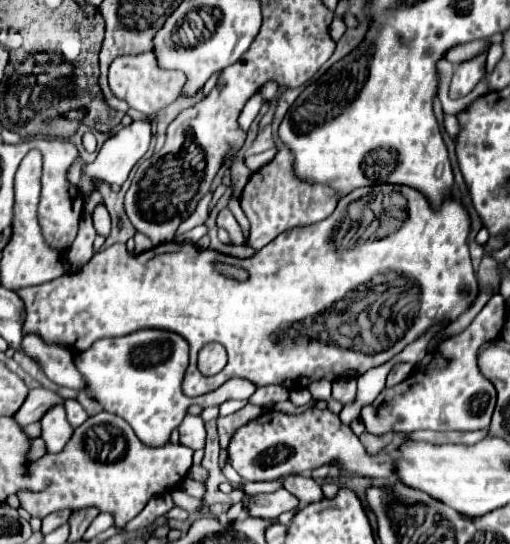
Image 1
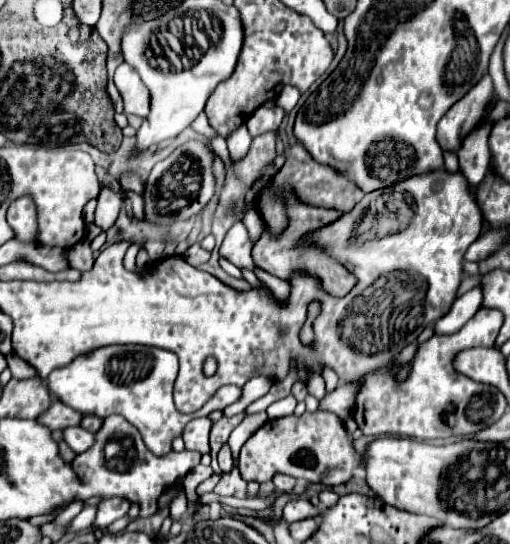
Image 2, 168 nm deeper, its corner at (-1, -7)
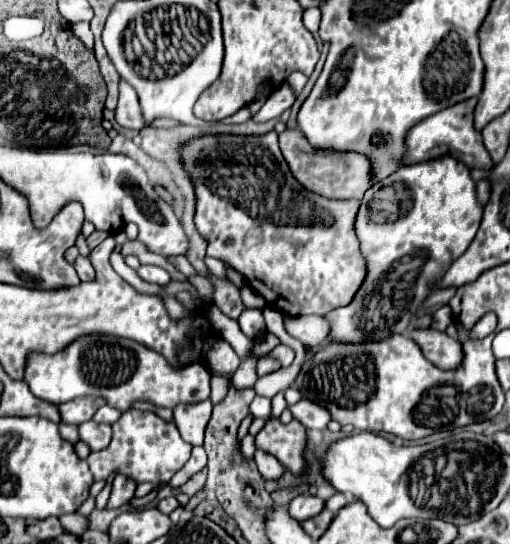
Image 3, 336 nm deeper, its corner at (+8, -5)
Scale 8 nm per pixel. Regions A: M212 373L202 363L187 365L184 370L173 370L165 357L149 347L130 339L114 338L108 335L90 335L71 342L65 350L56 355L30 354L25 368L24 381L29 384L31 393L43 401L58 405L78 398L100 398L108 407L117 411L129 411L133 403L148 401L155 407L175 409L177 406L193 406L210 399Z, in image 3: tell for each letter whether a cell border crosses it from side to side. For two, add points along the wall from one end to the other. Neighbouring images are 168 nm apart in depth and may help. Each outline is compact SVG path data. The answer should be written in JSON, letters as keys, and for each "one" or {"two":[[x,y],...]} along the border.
{"A":"one"}

